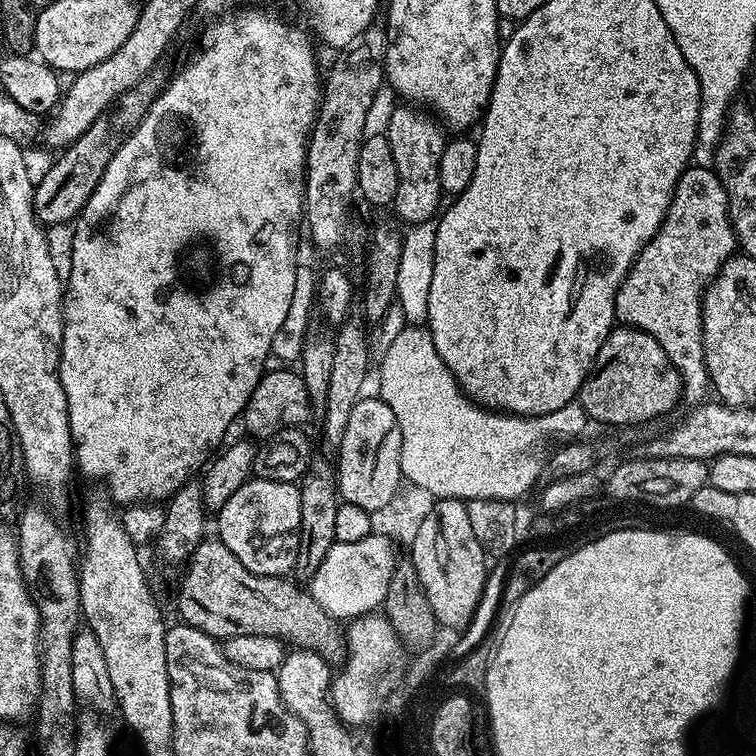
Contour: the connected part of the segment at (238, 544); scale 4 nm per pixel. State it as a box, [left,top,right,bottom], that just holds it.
[217,478,302,577]

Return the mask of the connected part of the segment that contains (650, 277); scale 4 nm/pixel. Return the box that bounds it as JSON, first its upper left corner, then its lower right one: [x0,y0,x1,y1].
[616,166,737,406]

